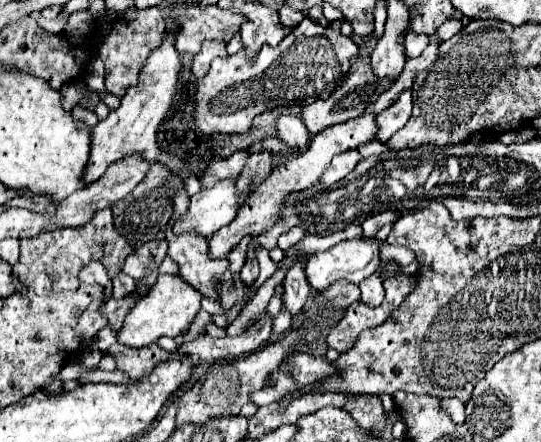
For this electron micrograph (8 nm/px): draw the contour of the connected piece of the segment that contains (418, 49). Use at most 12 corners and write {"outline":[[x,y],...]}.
{"outline":[[407,32],[405,54],[417,58],[429,44],[423,34]]}

